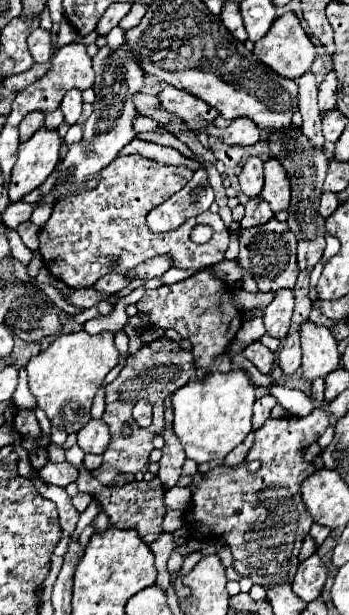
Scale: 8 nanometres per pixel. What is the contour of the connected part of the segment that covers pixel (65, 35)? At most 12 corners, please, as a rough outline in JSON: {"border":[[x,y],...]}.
{"border":[[68,20],[60,22],[56,48],[76,40],[76,30]]}

